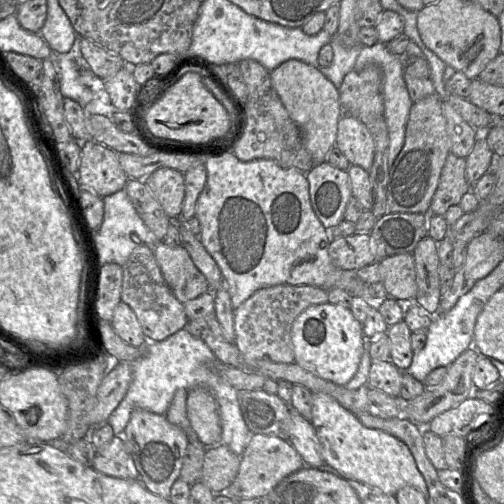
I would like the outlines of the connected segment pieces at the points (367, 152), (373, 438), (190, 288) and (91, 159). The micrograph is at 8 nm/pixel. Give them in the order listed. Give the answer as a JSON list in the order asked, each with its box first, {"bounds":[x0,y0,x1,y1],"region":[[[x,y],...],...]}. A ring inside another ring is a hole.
[{"bounds":[335,114,374,170],"region":[[[343,114],[338,122],[335,146],[351,165],[370,170],[374,158],[374,140],[361,121]]]},{"bounds":[311,393,428,499],"region":[[[313,393],[311,424],[321,445],[321,457],[324,465],[351,475],[355,480],[388,495],[395,496],[401,488],[412,486],[420,491],[426,499],[428,498],[425,480],[407,445],[386,432],[365,427],[354,413],[341,406],[333,397],[324,393]]]},{"bounds":[153,242,209,304],"region":[[[158,242],[153,254],[165,282],[180,303],[184,304],[209,291],[206,278],[181,245],[170,247]]]},{"bounds":[78,140,128,197],"region":[[[88,140],[82,142],[78,180],[82,188],[90,189],[99,197],[105,197],[124,189],[128,176],[119,164],[117,152],[94,140]]]}]

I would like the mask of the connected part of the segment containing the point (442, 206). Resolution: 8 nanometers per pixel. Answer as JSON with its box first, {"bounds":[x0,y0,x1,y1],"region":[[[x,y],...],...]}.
{"bounds":[428,153,472,216],"region":[[[452,153],[448,155],[428,215],[443,216],[450,206],[459,205],[463,195],[472,188],[466,179],[465,169],[465,158]]]}

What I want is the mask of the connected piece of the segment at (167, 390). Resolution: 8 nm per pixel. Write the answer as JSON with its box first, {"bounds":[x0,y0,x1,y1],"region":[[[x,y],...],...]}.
{"bounds":[107,329,255,456],"region":[[[181,329],[163,341],[147,341],[145,338],[145,343],[138,349],[143,349],[143,355],[135,362],[130,362],[132,380],[128,391],[107,419],[114,436],[123,435],[134,409],[141,408],[158,415],[165,415],[178,389],[190,390],[203,387],[214,396],[218,405],[222,430],[221,444],[241,456],[251,436],[255,434],[249,432],[243,419],[238,391],[213,370],[213,365],[218,360],[209,347],[202,340]]]}

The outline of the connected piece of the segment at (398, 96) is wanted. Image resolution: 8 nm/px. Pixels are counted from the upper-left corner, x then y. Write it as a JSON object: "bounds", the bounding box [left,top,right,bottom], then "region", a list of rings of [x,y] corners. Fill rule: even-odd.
{"bounds":[353,42,413,170],"region":[[[378,42],[370,47],[362,47],[353,70],[360,71],[369,64],[378,65],[382,69],[384,75],[382,99],[389,136],[388,168],[390,170],[395,158],[404,145],[406,124],[408,121],[410,109],[413,105],[404,80],[404,56],[398,56],[391,53],[385,43]]]}

